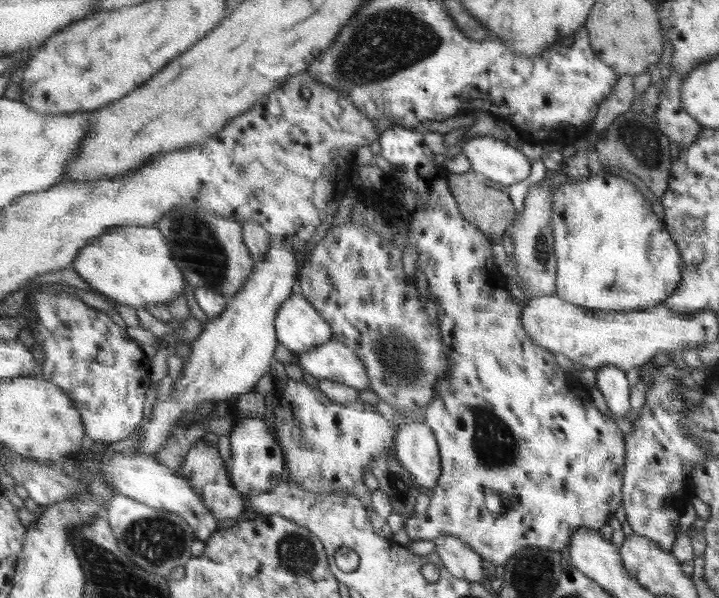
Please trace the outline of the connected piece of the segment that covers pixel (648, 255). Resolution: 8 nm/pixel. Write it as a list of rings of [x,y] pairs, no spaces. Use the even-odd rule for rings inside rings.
[[[591,175],[586,180],[560,183],[552,190],[550,227],[554,237],[556,295],[560,300],[588,310],[636,312],[658,307],[682,282],[680,251],[670,234],[662,234],[664,224],[652,212],[640,190],[623,177]]]

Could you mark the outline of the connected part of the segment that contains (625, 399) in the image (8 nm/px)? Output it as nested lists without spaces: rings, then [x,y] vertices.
[[[604,365],[596,370],[596,382],[612,414],[625,417],[631,410],[630,384],[626,379],[626,372],[614,365]]]

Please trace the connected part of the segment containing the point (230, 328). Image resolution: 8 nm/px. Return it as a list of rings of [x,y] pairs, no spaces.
[[[271,240],[271,244],[240,292],[227,304],[224,312],[208,320],[204,330],[191,342],[193,352],[184,362],[182,375],[172,384],[172,393],[162,403],[156,403],[150,421],[144,425],[136,453],[155,458],[171,438],[171,428],[182,426],[186,414],[196,410],[205,400],[215,403],[231,396],[243,395],[270,370],[276,346],[274,318],[278,308],[292,294],[296,282],[296,258],[293,246],[286,240]]]

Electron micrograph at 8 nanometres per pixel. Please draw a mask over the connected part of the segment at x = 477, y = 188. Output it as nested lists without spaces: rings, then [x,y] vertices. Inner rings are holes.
[[[471,170],[464,172],[464,174],[450,174],[447,180],[448,184],[451,185],[452,194],[456,200],[460,200],[459,210],[463,216],[468,216],[468,220],[472,220],[472,225],[475,225],[484,235],[490,236],[492,241],[498,243],[512,227],[516,217],[509,194],[486,186],[484,179],[481,179],[478,174],[474,174]]]

